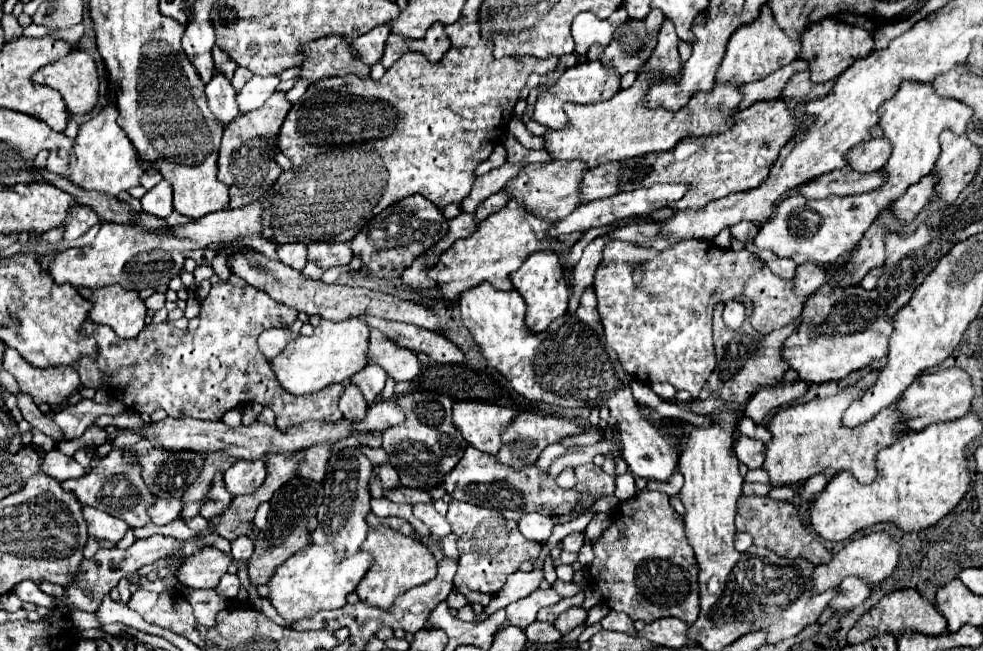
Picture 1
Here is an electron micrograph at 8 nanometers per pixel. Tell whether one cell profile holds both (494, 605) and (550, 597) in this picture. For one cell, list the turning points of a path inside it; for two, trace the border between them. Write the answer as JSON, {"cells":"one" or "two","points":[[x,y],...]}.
{"cells":"two","points":[[505,609],[509,604],[521,600],[521,598],[525,598],[531,592],[540,589]]}

